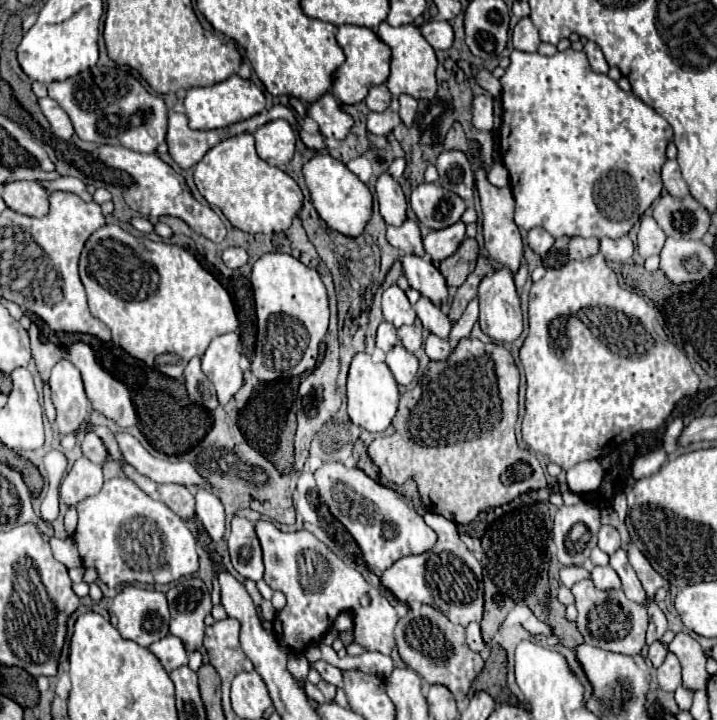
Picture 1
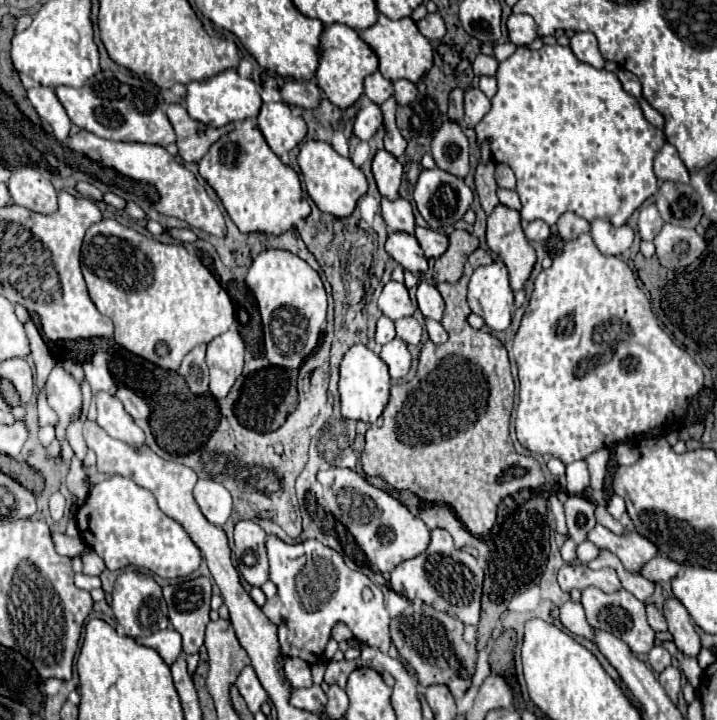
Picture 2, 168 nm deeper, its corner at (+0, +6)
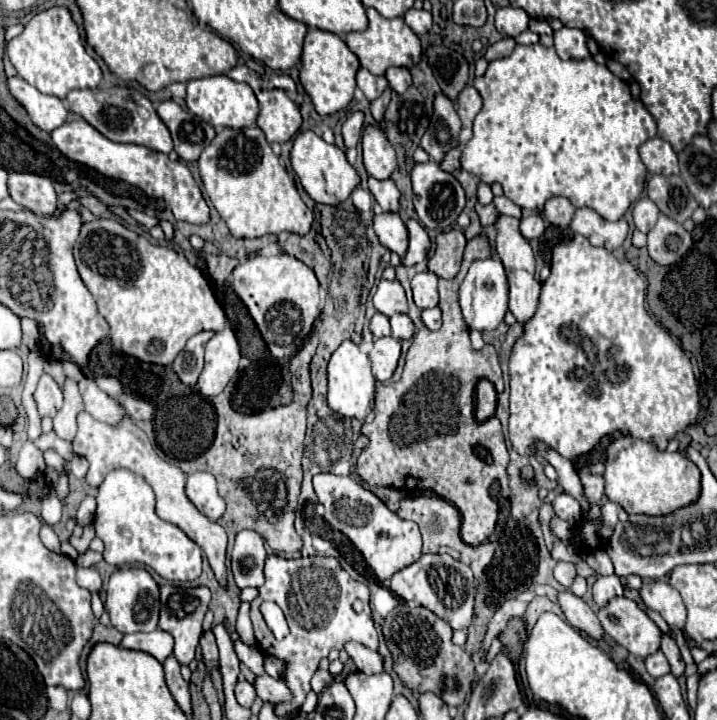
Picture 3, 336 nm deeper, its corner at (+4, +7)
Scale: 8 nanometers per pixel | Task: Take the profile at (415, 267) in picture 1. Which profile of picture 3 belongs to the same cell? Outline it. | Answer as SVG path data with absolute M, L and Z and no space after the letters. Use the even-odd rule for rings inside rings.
M386 211L378 213L378 215L374 215L374 225L378 225L376 235L378 235L380 243L402 257L408 249L408 231L406 231L406 225L400 219L400 215L386 213Z

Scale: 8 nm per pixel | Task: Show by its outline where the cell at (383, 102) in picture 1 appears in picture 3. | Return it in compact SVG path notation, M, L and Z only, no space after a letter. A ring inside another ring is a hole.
M360 69L356 73L356 83L362 89L362 93L366 95L368 101L376 99L382 95L382 91L388 87L388 81L384 75L372 75L368 69Z

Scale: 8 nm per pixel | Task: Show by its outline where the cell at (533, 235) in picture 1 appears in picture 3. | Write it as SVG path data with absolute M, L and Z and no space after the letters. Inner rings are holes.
M528 213L526 217L522 217L520 219L520 231L526 239L540 237L544 233L544 221L542 221L540 213Z

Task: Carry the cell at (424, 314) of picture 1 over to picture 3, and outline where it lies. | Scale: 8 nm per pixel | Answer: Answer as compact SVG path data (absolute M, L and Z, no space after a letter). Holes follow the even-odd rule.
M430 271L416 273L411 279L412 293L414 293L414 303L420 309L430 309L438 305L438 291L436 291L438 277Z

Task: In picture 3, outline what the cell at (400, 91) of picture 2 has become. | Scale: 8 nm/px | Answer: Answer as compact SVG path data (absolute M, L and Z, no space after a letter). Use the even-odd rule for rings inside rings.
M390 67L390 69L386 71L386 79L388 79L390 87L392 87L396 93L404 93L404 91L410 87L410 83L412 83L410 71L408 71L406 67Z

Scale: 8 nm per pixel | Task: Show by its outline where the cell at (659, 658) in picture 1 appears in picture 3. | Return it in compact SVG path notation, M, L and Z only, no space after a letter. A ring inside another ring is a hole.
M656 651L654 655L646 657L646 669L652 677L662 677L662 675L668 675L670 673L670 665L664 657L662 651Z

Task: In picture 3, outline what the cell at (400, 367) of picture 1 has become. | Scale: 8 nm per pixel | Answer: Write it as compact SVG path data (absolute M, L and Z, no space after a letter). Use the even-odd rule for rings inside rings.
M380 337L370 349L372 373L378 381L388 381L400 359L400 343L394 337Z

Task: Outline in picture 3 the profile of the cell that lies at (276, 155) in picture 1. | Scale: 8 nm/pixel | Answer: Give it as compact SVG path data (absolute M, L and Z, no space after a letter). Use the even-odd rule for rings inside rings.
M264 89L256 97L260 103L258 127L264 131L268 143L284 143L300 131L300 109L284 89Z

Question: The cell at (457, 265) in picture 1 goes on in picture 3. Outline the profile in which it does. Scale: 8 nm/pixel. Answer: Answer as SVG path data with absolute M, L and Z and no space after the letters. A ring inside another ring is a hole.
M460 229L440 233L436 237L436 253L428 261L428 269L442 279L454 279L460 269L464 245L466 245L466 237Z

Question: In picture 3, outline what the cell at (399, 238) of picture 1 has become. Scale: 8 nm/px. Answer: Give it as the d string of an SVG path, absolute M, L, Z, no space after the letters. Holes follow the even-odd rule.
M370 177L368 179L368 189L376 197L382 211L398 211L400 191L396 189L392 179L374 179L374 177Z

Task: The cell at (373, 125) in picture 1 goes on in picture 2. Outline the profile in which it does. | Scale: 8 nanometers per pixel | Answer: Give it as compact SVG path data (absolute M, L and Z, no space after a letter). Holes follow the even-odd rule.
M368 102L366 106L360 108L360 112L356 116L354 134L360 140L370 140L376 134L376 130L382 126L382 122L384 122L384 116L382 116L380 106L374 102Z

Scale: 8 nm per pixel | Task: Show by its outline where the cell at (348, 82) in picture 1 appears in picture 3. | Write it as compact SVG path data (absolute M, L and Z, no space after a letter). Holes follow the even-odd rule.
M308 29L304 37L300 65L300 83L308 93L318 115L332 115L336 111L342 111L352 101L360 61L338 35L322 29Z

